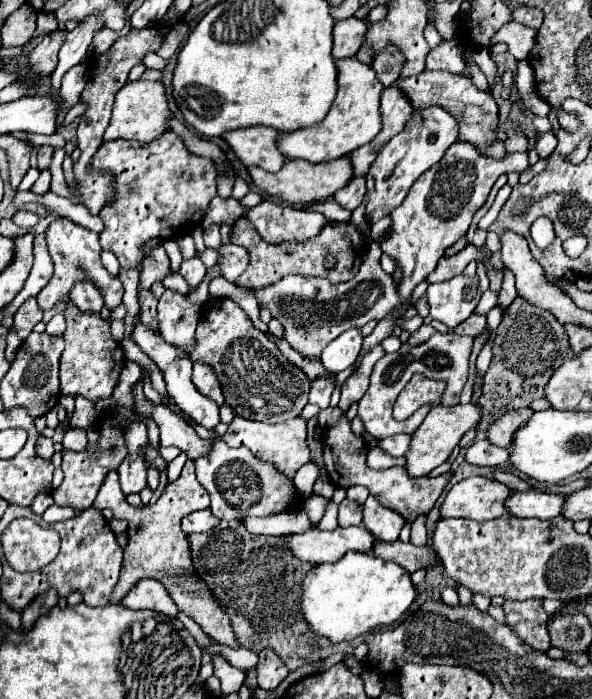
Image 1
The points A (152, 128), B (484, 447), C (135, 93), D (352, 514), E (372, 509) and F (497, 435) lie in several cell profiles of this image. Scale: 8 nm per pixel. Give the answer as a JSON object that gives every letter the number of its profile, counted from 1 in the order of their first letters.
{"A":1,"B":2,"C":1,"D":3,"E":4,"F":5}

